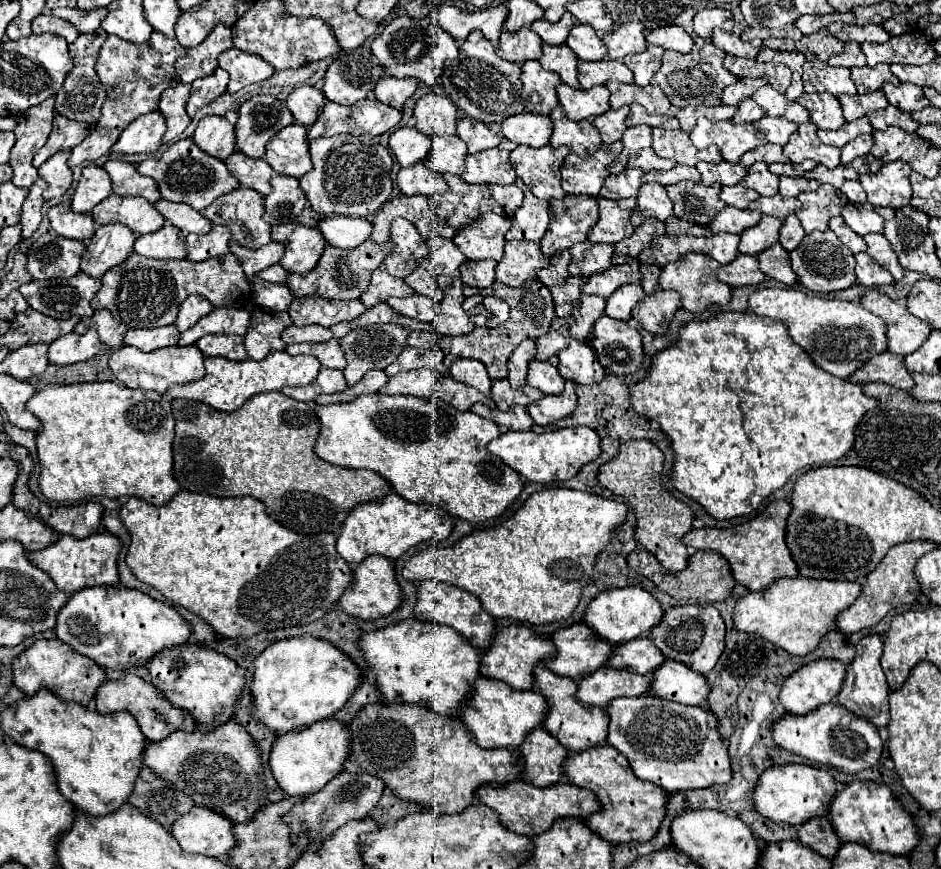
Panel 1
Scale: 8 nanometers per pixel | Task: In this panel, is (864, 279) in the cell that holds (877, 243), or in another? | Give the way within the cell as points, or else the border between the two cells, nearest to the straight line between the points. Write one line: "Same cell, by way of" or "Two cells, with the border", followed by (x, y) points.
Two cells, with the border (867, 251), (887, 272), (891, 273), (895, 282)

